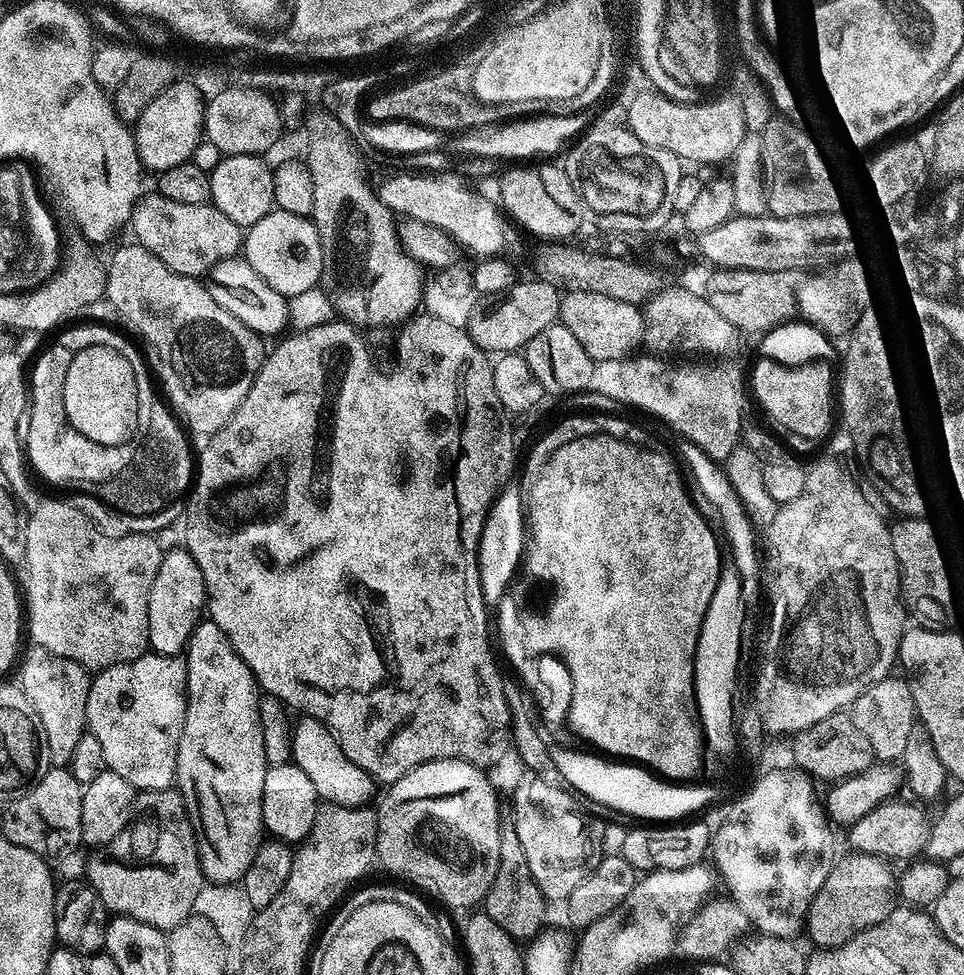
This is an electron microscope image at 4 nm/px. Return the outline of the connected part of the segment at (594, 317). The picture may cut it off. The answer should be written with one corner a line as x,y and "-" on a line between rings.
565,291
560,301
558,320
566,326
566,330
570,330
570,334
574,334
574,338
578,338
578,346
586,350
586,354
593,362
631,357
637,351
635,348
641,347
644,339
644,318
641,309
635,304
615,301
614,298
608,298
603,294

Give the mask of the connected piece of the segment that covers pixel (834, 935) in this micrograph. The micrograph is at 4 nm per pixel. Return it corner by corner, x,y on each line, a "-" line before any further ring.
856,852
835,861
818,894
812,898
806,917
806,933
820,950
840,948
847,940
882,922
892,913
898,896
898,880
881,857

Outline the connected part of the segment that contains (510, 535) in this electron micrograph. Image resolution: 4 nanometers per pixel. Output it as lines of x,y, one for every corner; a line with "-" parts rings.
519,483
509,488
502,489
495,500
488,518
484,522
484,530
479,542
479,574
481,592
484,595
484,602
493,606
504,596
512,575
517,575
522,564
522,557
526,552
526,500
522,495
522,488

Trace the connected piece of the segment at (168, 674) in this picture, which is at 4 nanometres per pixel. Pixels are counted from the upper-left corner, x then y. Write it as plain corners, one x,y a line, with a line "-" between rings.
145,650
126,662
114,662
106,670
88,676
86,698
82,698
82,726
84,732
98,745
102,754
103,771
114,774
125,789
160,788
169,779
168,762
172,743
180,721
182,706
182,656
179,651
153,652

